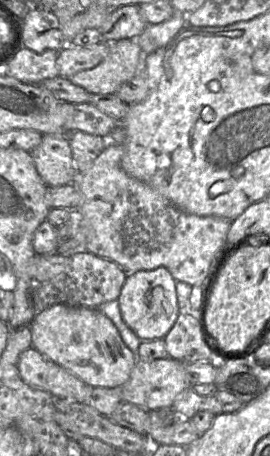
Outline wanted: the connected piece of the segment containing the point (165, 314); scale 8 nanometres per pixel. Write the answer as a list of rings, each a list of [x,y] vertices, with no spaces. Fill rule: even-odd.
[[[165,267],[128,273],[117,300],[122,319],[141,341],[163,339],[180,313],[176,280]]]

